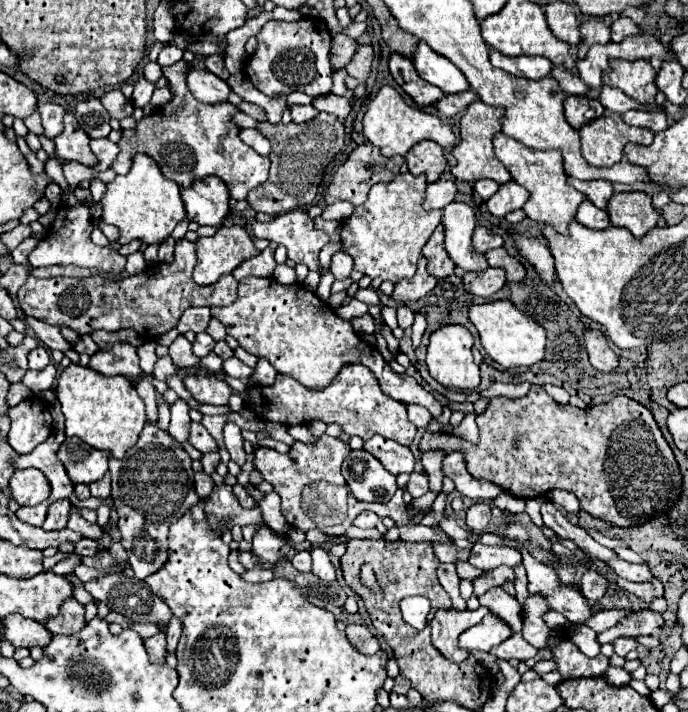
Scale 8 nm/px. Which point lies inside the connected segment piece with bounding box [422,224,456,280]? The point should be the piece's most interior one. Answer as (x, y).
(440, 265)

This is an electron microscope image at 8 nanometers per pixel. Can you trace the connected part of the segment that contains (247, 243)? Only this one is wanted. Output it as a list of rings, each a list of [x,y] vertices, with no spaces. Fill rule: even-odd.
[[[222,226],[210,238],[196,240],[198,264],[194,268],[196,284],[208,286],[216,282],[222,274],[232,272],[244,260],[258,254],[252,238],[242,226]]]

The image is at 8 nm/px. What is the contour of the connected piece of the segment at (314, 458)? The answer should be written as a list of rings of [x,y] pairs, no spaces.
[[[322,436],[316,440],[316,444],[304,444],[304,442],[294,442],[290,446],[290,450],[286,454],[280,454],[272,448],[256,448],[254,452],[254,466],[262,472],[264,480],[270,482],[274,486],[274,490],[280,494],[282,498],[282,514],[288,520],[290,526],[300,528],[300,530],[320,530],[324,534],[330,536],[340,536],[344,534],[350,526],[352,520],[364,512],[364,510],[372,510],[376,512],[380,518],[394,518],[396,524],[400,526],[400,540],[404,542],[442,542],[442,544],[454,544],[454,540],[442,530],[442,528],[434,528],[434,526],[408,526],[410,516],[406,514],[406,504],[402,500],[404,488],[398,488],[396,494],[388,500],[388,502],[360,502],[352,496],[350,488],[346,486],[342,474],[340,474],[340,466],[344,462],[344,458],[348,456],[350,446],[346,442],[342,442],[340,438],[330,438],[330,436]]]

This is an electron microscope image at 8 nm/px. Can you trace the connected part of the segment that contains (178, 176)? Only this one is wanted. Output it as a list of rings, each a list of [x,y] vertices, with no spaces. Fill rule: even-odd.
[[[178,60],[172,66],[164,66],[164,78],[170,84],[172,100],[162,106],[162,110],[146,116],[138,122],[134,130],[122,130],[118,142],[118,156],[112,164],[116,174],[126,174],[136,152],[144,152],[156,160],[162,174],[168,180],[174,180],[180,188],[190,188],[202,176],[218,176],[226,182],[230,196],[236,200],[246,200],[248,192],[260,186],[268,178],[270,160],[260,156],[256,150],[246,146],[240,138],[240,128],[234,122],[234,116],[240,112],[234,104],[214,104],[206,106],[198,102],[186,86],[186,76],[192,70],[192,64]]]

